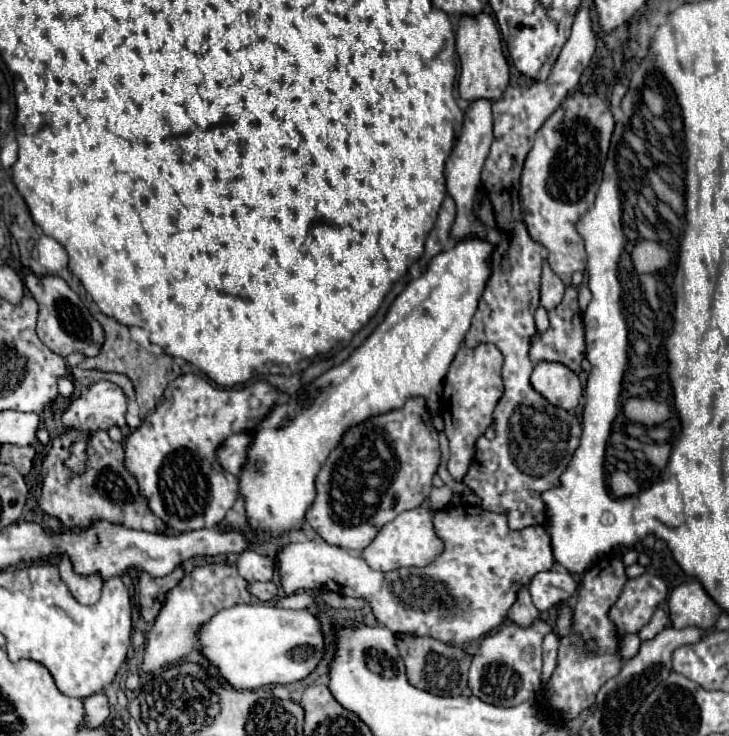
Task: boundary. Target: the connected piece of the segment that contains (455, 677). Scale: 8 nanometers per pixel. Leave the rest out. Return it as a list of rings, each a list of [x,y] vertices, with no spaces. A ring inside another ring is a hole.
[[[397,634],[397,648],[407,666],[407,678],[415,688],[427,690],[437,696],[459,696],[467,688],[471,656],[465,654],[461,648],[443,644],[435,638],[409,636],[409,634]]]

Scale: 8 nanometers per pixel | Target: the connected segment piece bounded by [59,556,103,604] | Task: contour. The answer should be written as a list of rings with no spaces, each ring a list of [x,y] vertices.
[[[61,556],[59,572],[61,572],[61,578],[65,580],[71,596],[79,604],[95,604],[99,600],[103,580],[97,574],[93,574],[93,576],[79,576],[79,574],[75,574],[73,566],[71,566],[71,560],[67,556]]]

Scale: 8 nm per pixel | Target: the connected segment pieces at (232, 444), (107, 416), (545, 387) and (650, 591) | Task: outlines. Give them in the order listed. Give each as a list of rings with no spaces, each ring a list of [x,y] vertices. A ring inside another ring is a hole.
[[[233,434],[233,436],[229,436],[221,444],[221,448],[217,448],[217,464],[221,464],[221,468],[225,468],[227,472],[237,476],[243,462],[245,462],[249,442],[251,442],[249,434]]]
[[[99,380],[87,386],[73,402],[67,400],[67,408],[61,416],[65,430],[71,430],[71,412],[77,424],[89,432],[109,430],[111,426],[119,426],[121,430],[127,428],[127,396],[109,380]]]
[[[547,360],[535,364],[535,370],[531,374],[531,384],[553,406],[559,406],[565,410],[575,410],[583,394],[581,380],[571,368],[565,368],[565,364],[547,362]]]
[[[641,574],[627,580],[621,598],[609,610],[609,618],[617,624],[619,634],[639,632],[653,616],[655,608],[667,598],[667,584],[657,574]]]

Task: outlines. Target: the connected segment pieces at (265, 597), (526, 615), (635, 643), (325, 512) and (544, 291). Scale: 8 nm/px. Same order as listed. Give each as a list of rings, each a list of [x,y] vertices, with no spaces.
[[[253,582],[249,584],[249,592],[261,602],[269,602],[277,596],[277,586],[273,582]]]
[[[523,588],[517,594],[517,602],[509,610],[509,620],[515,622],[515,624],[521,624],[523,628],[527,628],[529,624],[535,624],[539,620],[539,610],[531,602],[531,596],[529,596],[527,588]]]
[[[625,636],[625,640],[621,640],[621,644],[619,644],[619,654],[621,654],[621,658],[631,658],[631,656],[635,656],[637,650],[639,650],[639,644],[641,644],[639,636]]]
[[[409,398],[403,408],[375,416],[345,432],[341,444],[331,452],[331,456],[327,458],[323,470],[315,480],[317,498],[311,510],[307,512],[307,522],[325,542],[351,552],[359,552],[367,548],[377,536],[377,532],[397,514],[417,508],[425,502],[425,498],[433,488],[431,480],[439,468],[439,462],[441,462],[439,436],[431,426],[425,400]]]
[[[545,262],[545,264],[543,264],[543,274],[541,274],[541,300],[539,300],[539,304],[541,304],[545,310],[553,310],[553,308],[561,302],[563,292],[565,292],[565,284],[563,284],[561,278],[549,268],[549,264]]]

